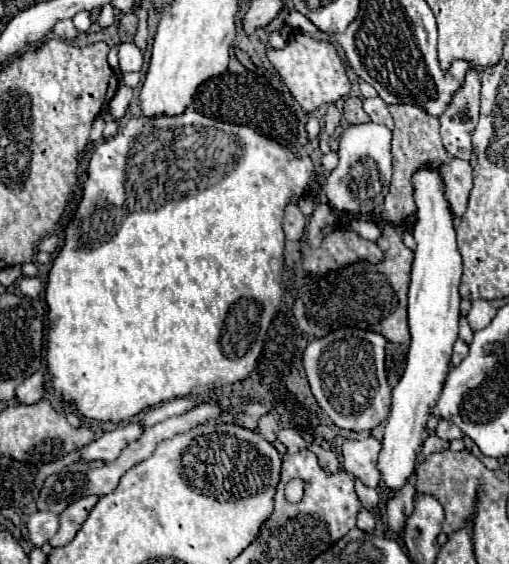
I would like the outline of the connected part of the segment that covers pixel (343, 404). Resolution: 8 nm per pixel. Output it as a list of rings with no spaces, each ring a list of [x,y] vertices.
[[[338,328],[324,338],[314,338],[304,350],[304,370],[324,414],[340,428],[372,430],[390,412],[392,390],[384,370],[386,338],[378,332],[360,328]]]

